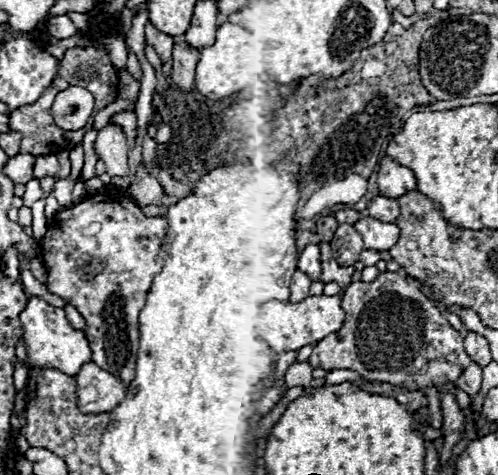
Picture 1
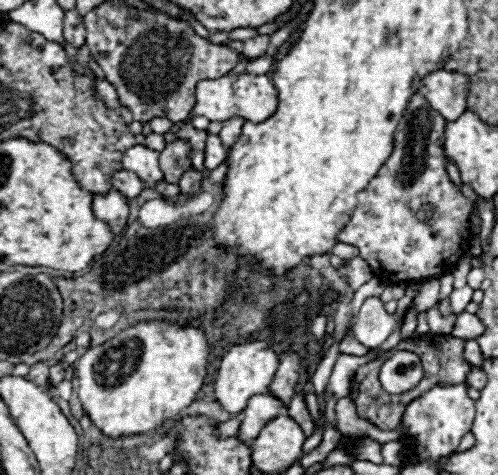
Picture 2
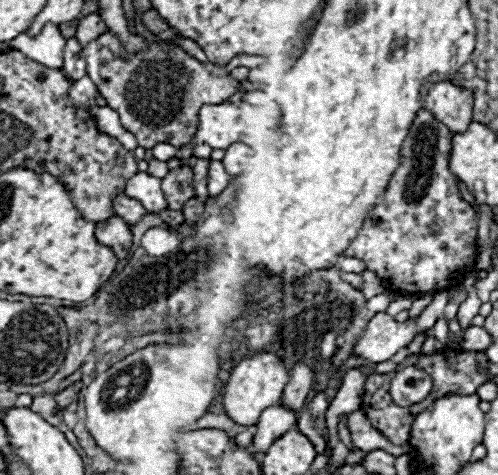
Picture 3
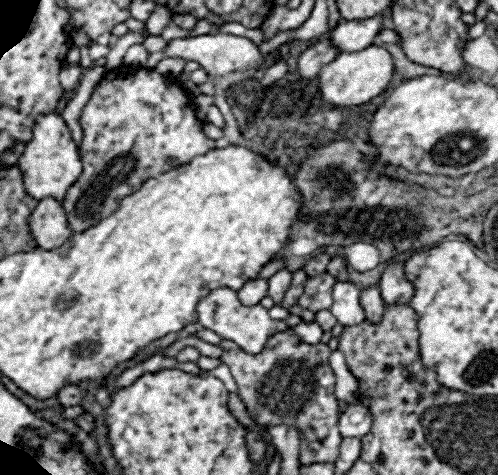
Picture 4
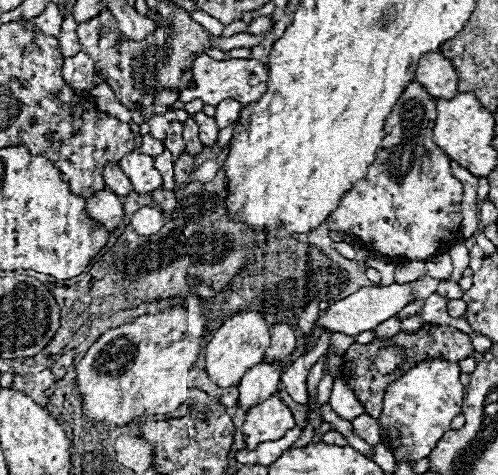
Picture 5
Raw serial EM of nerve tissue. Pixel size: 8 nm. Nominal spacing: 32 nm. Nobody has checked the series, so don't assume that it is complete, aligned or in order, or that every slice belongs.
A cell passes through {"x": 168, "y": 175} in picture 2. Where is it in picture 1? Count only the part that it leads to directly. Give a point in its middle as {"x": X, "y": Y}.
{"x": 344, "y": 247}

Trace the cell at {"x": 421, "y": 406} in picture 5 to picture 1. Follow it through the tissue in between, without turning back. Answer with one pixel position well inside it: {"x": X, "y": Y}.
{"x": 23, "y": 70}

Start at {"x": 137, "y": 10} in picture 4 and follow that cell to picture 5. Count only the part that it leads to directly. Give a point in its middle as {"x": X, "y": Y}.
{"x": 457, "y": 308}

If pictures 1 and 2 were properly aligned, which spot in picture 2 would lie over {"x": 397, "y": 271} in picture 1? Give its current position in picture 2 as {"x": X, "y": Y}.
{"x": 132, "y": 122}

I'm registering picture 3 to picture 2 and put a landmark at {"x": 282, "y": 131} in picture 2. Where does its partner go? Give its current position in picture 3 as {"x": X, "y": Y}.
{"x": 288, "y": 145}

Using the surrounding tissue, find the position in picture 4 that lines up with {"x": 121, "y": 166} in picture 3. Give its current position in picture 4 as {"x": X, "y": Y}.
{"x": 356, "y": 340}

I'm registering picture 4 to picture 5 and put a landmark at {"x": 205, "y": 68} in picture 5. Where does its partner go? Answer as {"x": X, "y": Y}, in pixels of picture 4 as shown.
{"x": 252, "y": 340}

